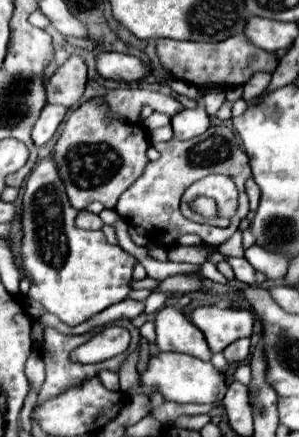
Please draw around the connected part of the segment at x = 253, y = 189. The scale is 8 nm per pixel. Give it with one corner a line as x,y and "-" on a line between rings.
252,177
246,181
246,193
248,193
248,197
250,197
250,211
254,213
254,211
258,209
258,201
260,201
260,189
258,189
258,185
254,183

